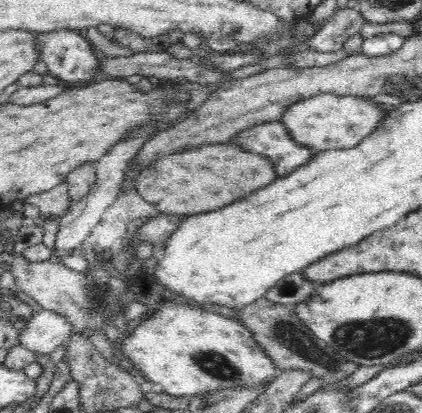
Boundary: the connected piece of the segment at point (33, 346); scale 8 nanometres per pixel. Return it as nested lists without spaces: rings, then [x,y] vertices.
[[[42,309],[34,312],[26,328],[19,332],[19,344],[38,356],[44,356],[52,354],[58,346],[67,344],[72,334],[72,325],[63,314]]]

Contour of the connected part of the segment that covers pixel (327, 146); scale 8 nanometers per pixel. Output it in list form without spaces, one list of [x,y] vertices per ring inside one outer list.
[[[332,93],[318,94],[310,99],[300,100],[284,112],[280,122],[288,128],[292,138],[315,153],[334,150],[355,148],[372,132],[379,128],[387,112],[379,108],[379,104],[361,96],[340,96]]]

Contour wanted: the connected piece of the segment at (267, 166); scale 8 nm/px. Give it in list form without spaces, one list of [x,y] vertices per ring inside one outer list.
[[[212,144],[156,160],[140,172],[135,190],[163,214],[197,215],[232,204],[272,180],[276,180],[276,170],[268,158],[244,152],[240,146]]]

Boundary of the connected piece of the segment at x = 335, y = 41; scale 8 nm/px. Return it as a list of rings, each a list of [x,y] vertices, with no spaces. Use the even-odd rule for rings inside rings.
[[[358,6],[336,9],[309,40],[309,48],[318,52],[336,52],[343,48],[350,36],[359,32],[364,23]]]

